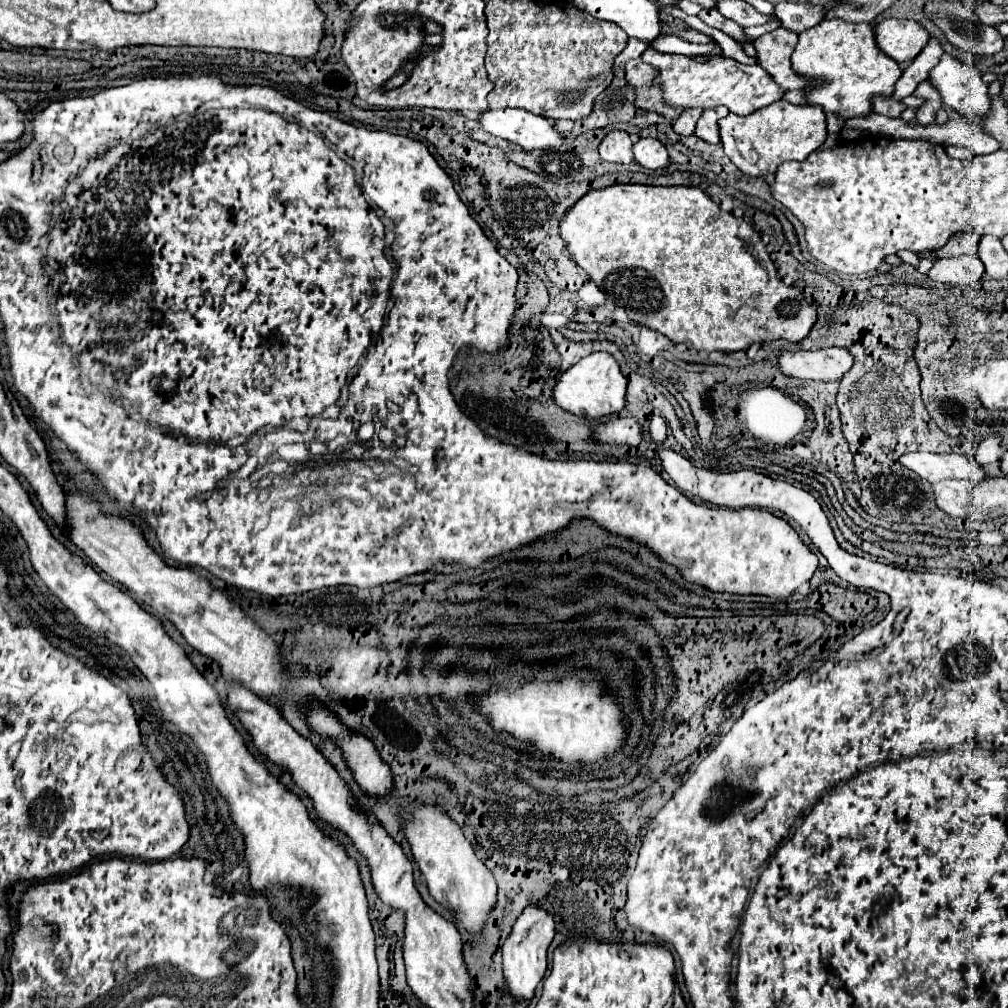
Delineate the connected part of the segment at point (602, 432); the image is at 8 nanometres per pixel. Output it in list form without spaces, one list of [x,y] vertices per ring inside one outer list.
[[[612,418],[604,424],[598,424],[594,430],[594,440],[634,446],[642,440],[642,426],[634,418]]]

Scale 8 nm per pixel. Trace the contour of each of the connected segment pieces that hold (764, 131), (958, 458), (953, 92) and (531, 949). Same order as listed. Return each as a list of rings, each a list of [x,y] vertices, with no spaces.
[[[778,100],[748,116],[730,112],[718,124],[726,156],[738,170],[752,178],[774,174],[786,160],[806,160],[808,154],[818,150],[826,140],[826,112],[822,106],[798,106],[786,100]]]
[[[912,452],[900,458],[900,464],[914,470],[920,478],[936,482],[942,478],[966,478],[980,482],[986,474],[982,466],[964,454],[930,454],[930,452]]]
[[[952,54],[942,56],[940,64],[930,70],[928,78],[950,110],[970,118],[972,122],[978,122],[978,118],[988,112],[988,84],[984,84],[982,74],[974,66],[960,58]]]
[[[528,906],[518,922],[512,928],[512,934],[506,938],[504,946],[502,946],[502,958],[504,958],[504,980],[506,980],[506,988],[508,994],[522,1002],[522,1000],[532,1000],[536,986],[540,984],[540,980],[544,978],[546,972],[546,952],[548,946],[554,938],[554,918],[550,914],[546,914],[546,910],[538,908],[538,906]]]

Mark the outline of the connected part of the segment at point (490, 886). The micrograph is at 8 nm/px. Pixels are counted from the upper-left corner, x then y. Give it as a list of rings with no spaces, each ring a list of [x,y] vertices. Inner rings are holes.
[[[434,806],[412,808],[404,816],[406,838],[412,846],[414,860],[426,878],[432,898],[450,910],[456,920],[466,928],[466,932],[480,936],[486,920],[496,906],[496,880],[484,862],[474,854],[470,842],[466,842],[458,824],[454,824],[448,814],[434,810]]]

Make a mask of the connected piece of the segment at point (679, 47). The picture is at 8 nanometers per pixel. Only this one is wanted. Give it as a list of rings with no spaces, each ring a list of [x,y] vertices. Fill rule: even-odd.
[[[658,36],[652,42],[654,48],[662,50],[662,52],[670,52],[670,54],[722,54],[722,50],[718,50],[716,46],[698,46],[698,44],[690,44],[678,36]]]

